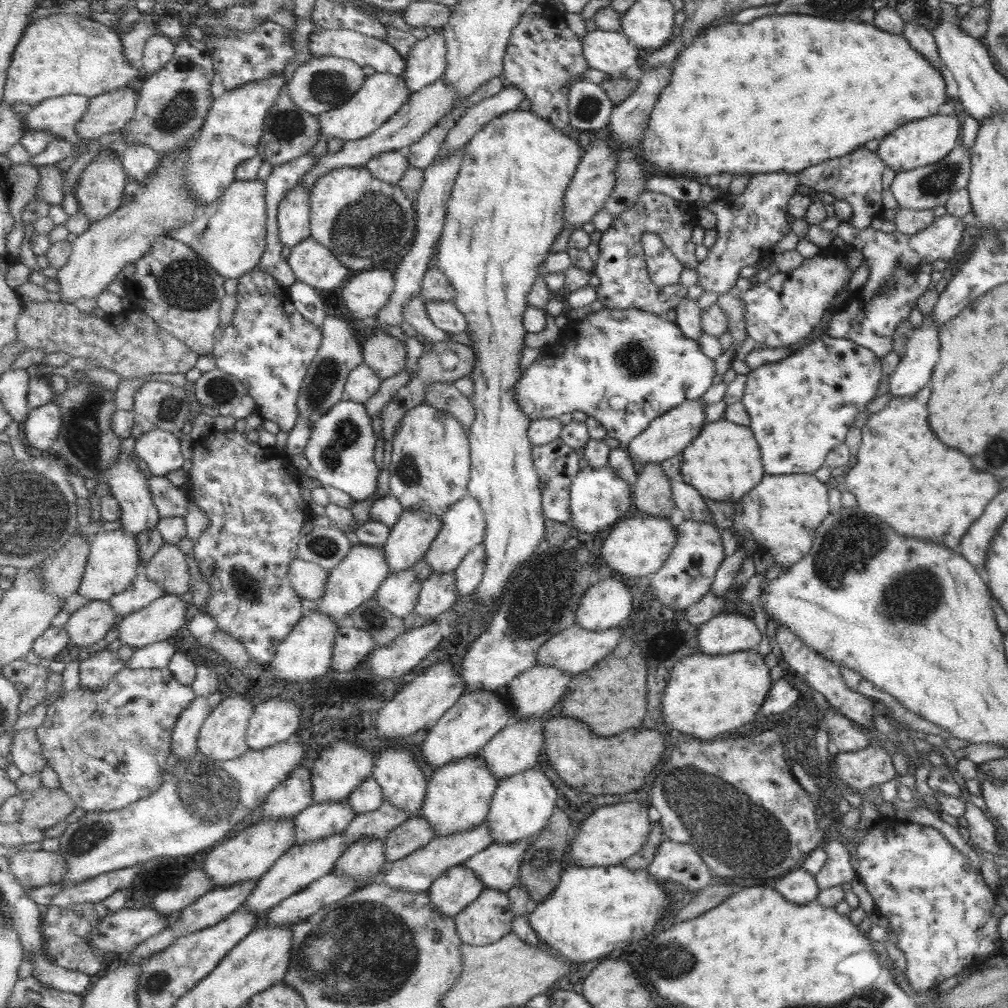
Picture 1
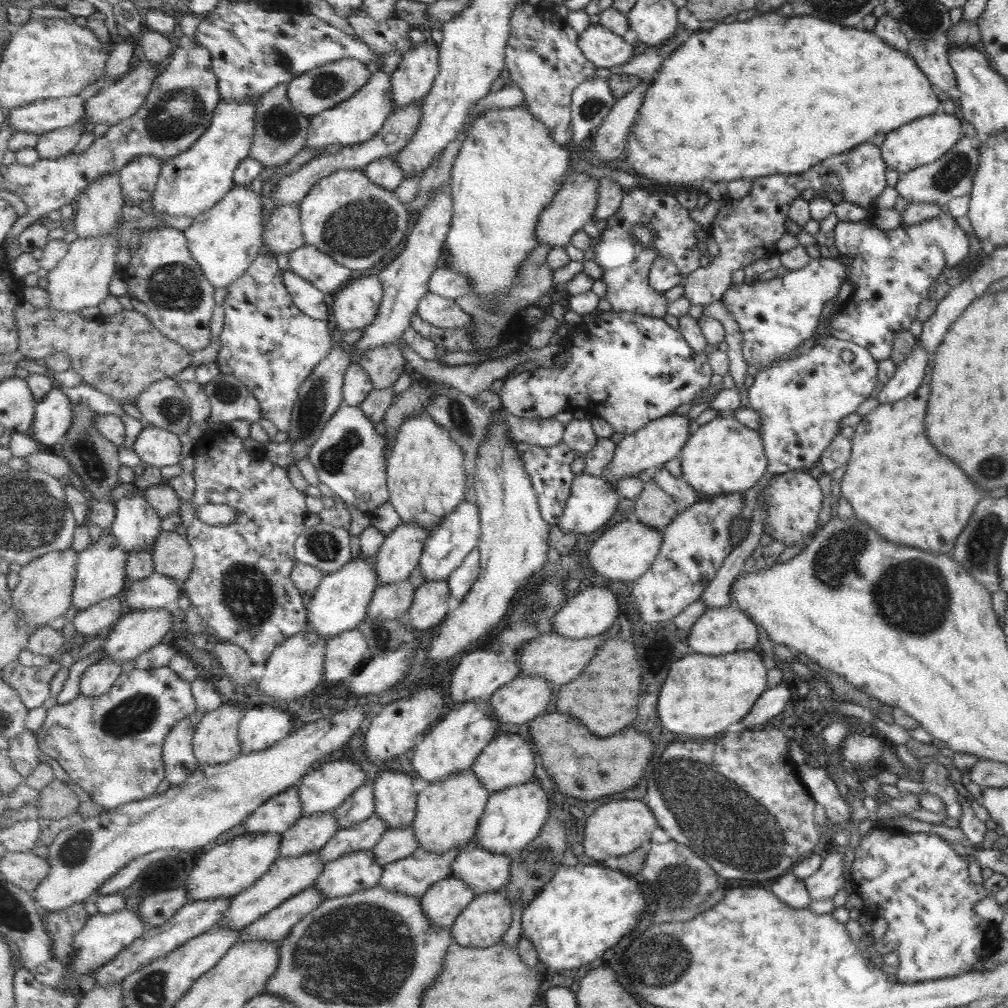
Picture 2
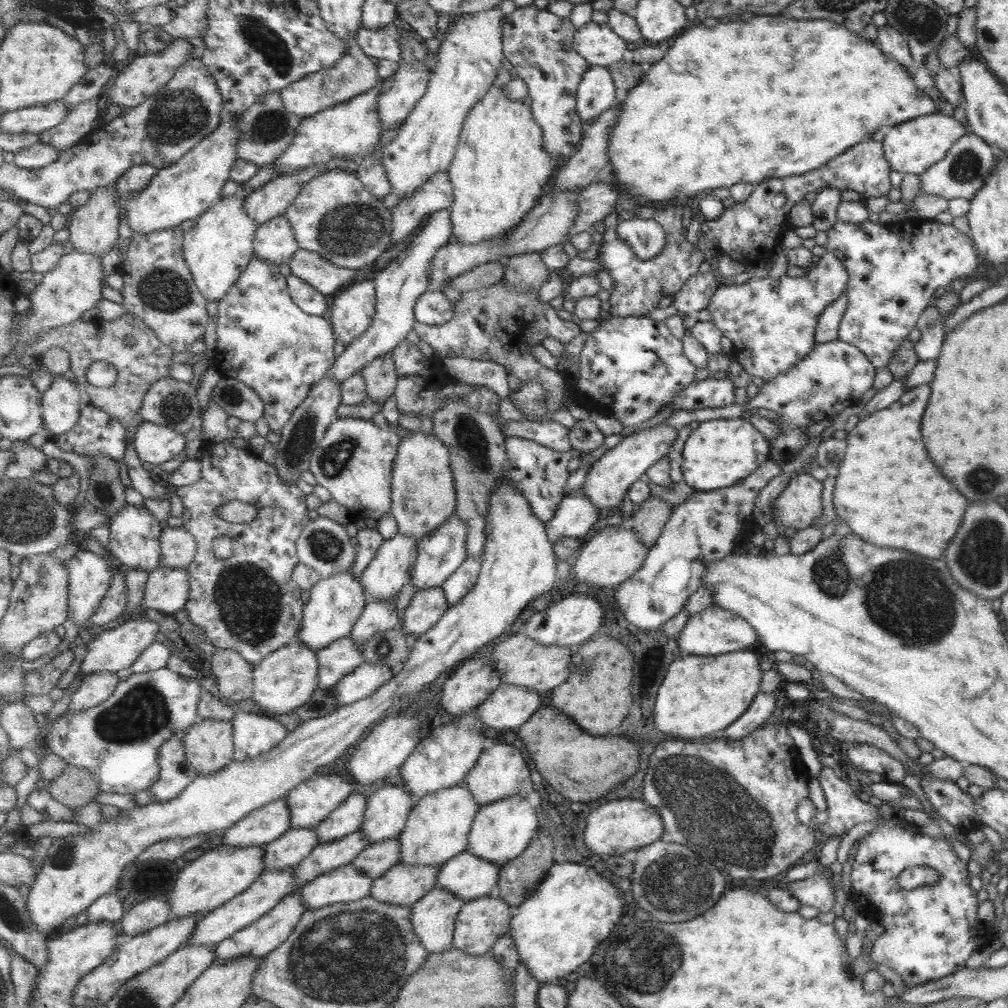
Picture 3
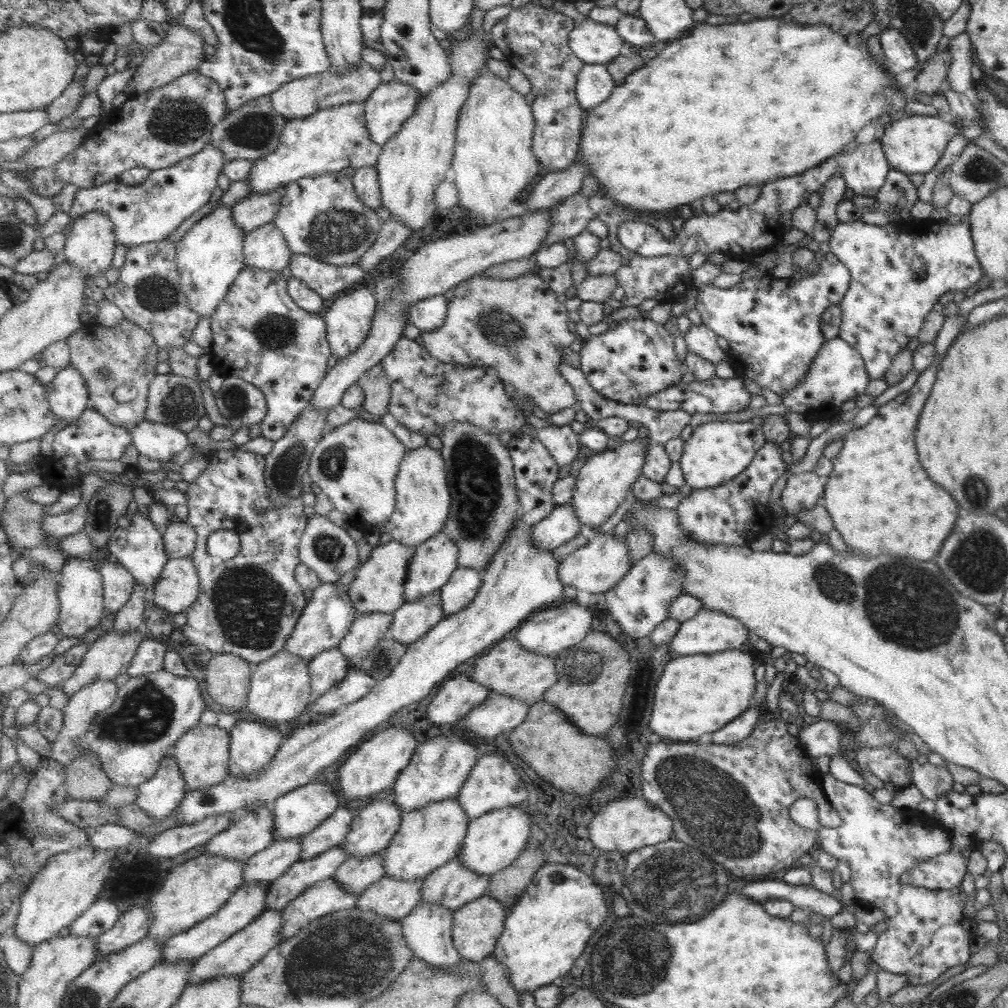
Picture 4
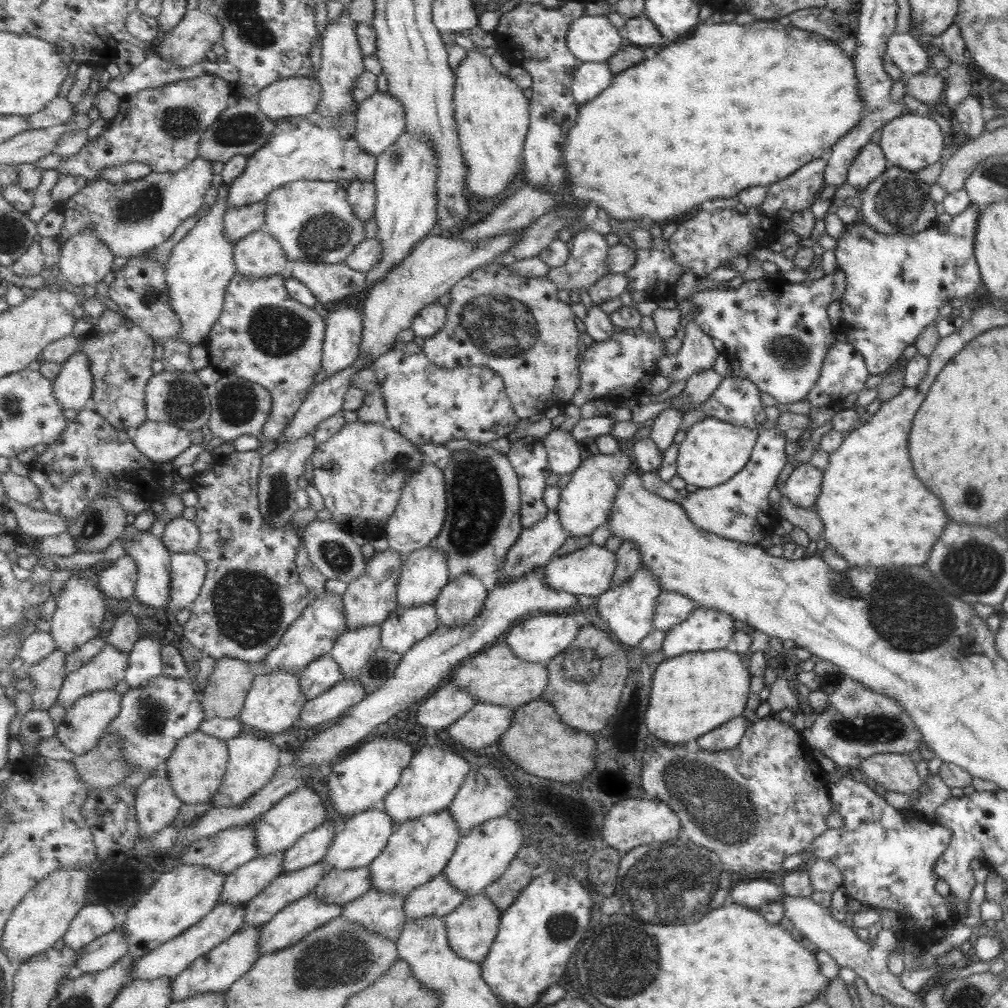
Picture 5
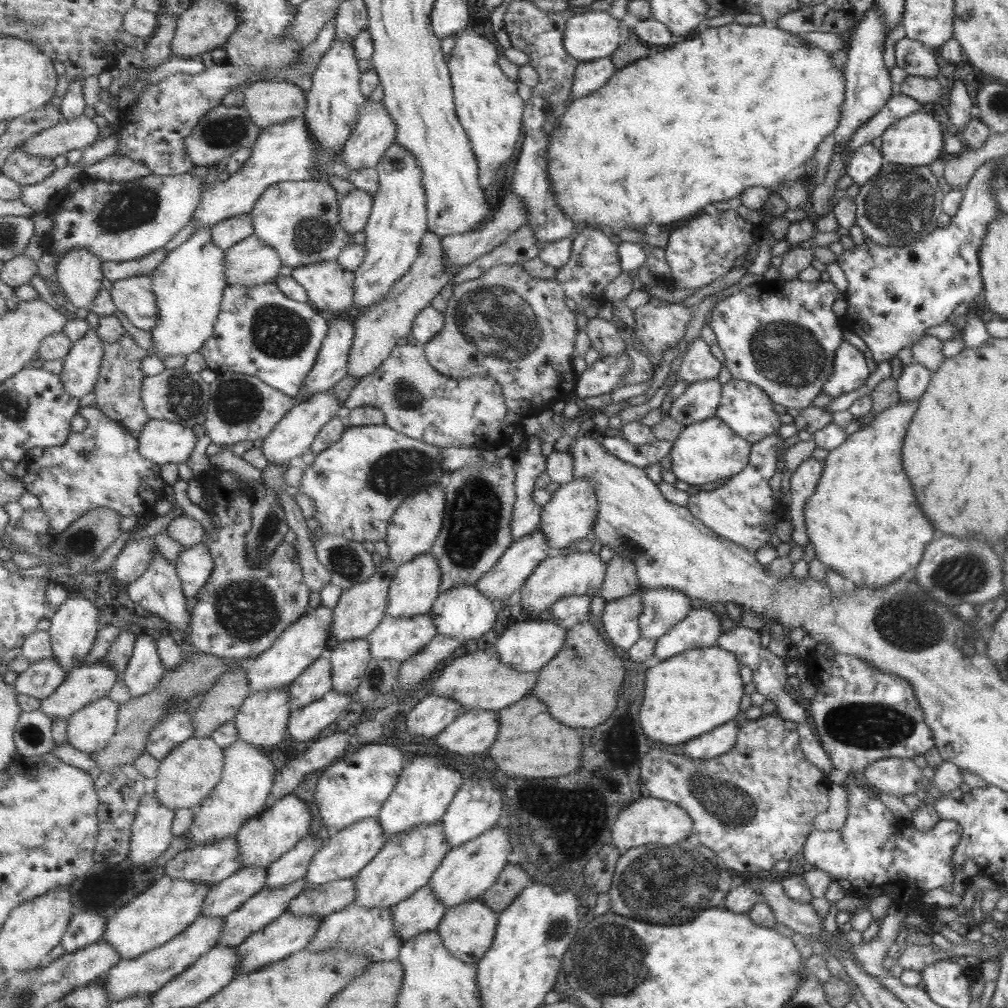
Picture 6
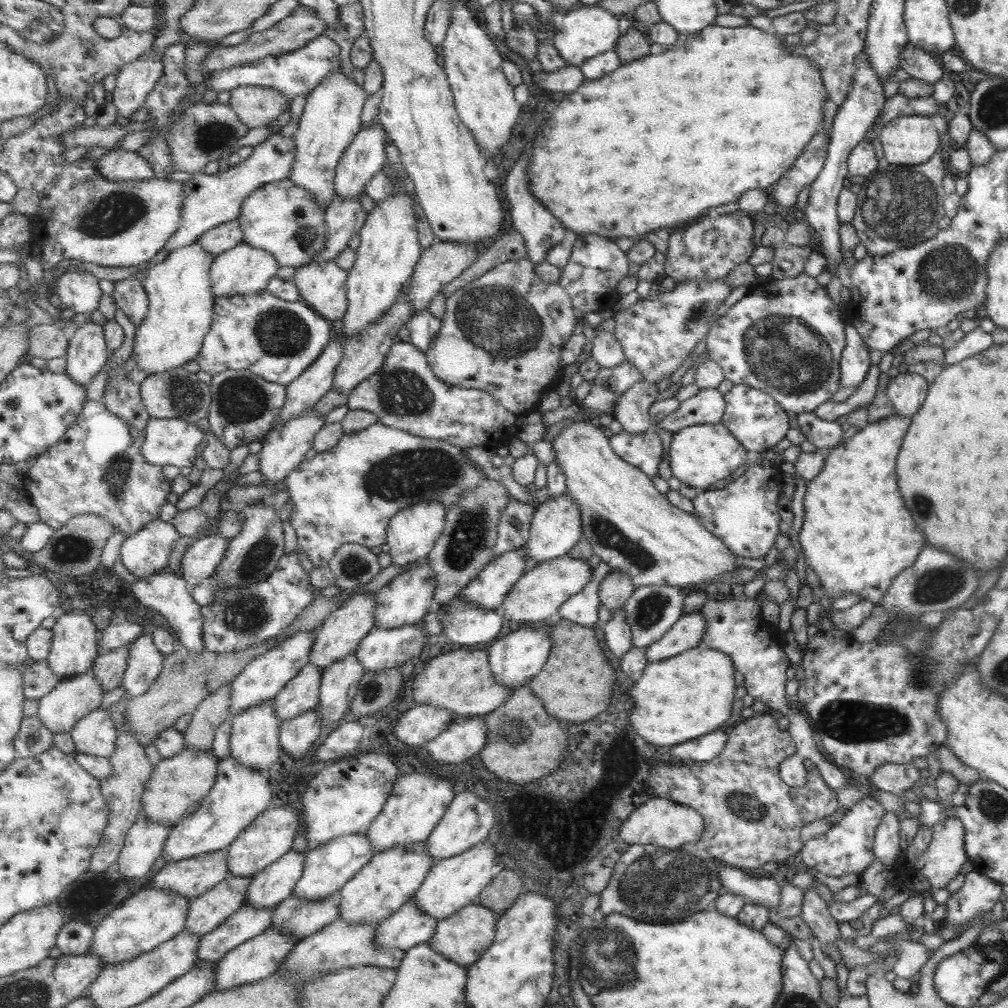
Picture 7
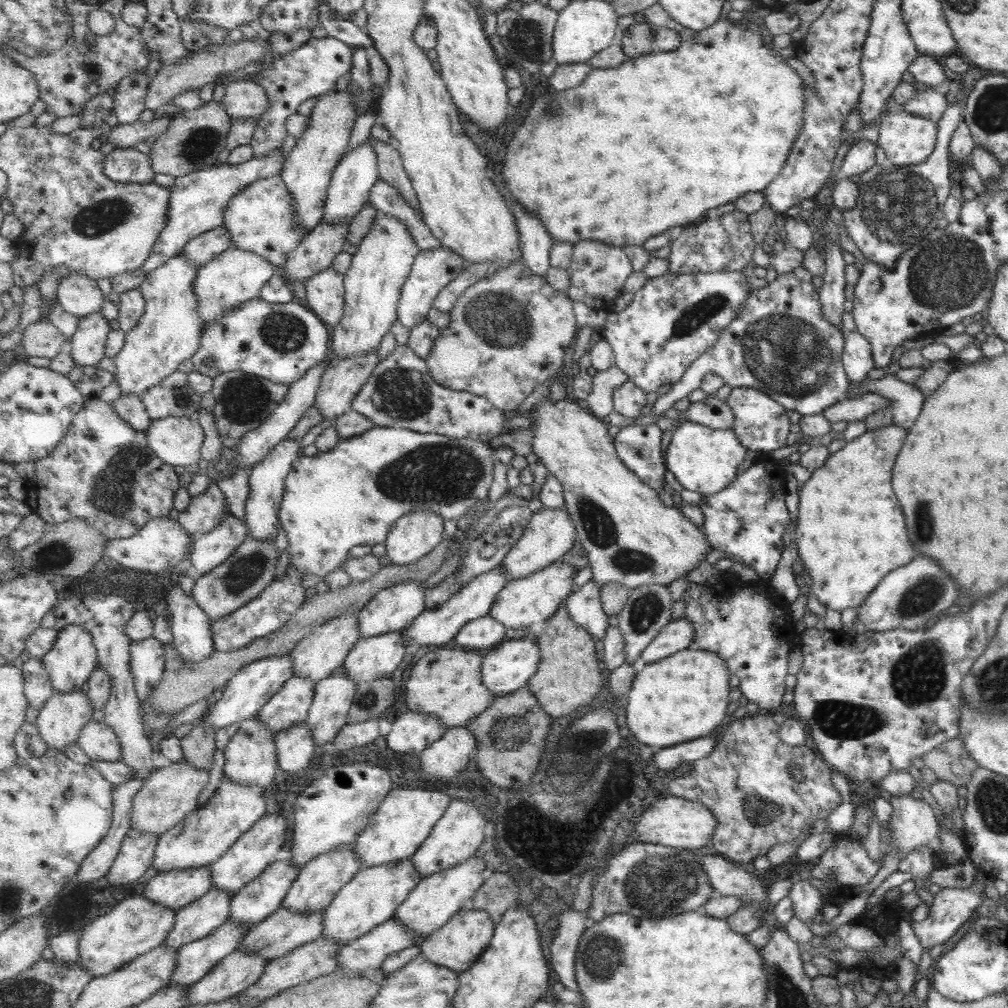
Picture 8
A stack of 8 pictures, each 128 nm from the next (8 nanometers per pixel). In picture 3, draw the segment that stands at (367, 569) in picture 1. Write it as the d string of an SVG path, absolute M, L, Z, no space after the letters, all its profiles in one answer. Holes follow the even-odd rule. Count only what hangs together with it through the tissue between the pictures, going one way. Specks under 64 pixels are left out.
M351 570L333 575L329 579L322 578L310 590L308 603L304 606L304 623L297 639L319 652L333 641L349 637L363 614L368 599L360 578Z

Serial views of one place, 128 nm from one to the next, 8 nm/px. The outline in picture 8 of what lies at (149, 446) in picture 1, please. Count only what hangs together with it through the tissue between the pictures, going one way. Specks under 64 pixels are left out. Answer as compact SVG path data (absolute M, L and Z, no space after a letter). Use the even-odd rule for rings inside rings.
M179 416L161 418L153 421L146 433L155 455L173 467L195 467L202 459L206 435L198 420Z

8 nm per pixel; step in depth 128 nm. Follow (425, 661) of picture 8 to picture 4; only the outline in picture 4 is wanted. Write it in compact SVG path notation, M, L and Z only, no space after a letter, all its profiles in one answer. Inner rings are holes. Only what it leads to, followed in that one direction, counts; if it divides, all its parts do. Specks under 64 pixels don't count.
M514 637L506 638L494 645L475 662L471 680L488 688L490 694L507 695L526 702L529 706L545 698L545 693L559 679L556 660L553 657L531 652Z

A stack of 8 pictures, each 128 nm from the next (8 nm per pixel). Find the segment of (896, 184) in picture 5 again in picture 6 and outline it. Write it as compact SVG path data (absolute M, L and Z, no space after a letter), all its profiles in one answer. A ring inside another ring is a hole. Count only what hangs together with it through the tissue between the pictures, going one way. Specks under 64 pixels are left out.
M882 161L878 172L865 184L861 184L857 195L853 198L855 205L854 224L861 228L865 237L871 239L871 242L878 244L879 247L907 245L921 239L936 228L935 218L942 212L940 204L943 196L936 178L927 166L907 167Z

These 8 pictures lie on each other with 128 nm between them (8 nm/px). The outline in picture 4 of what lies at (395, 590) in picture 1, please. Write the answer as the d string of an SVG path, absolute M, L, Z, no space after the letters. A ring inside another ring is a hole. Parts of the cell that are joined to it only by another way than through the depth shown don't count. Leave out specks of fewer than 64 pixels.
M384 612L357 615L349 634L341 641L339 649L350 666L361 665L362 660L376 650L382 638L389 636L394 616Z

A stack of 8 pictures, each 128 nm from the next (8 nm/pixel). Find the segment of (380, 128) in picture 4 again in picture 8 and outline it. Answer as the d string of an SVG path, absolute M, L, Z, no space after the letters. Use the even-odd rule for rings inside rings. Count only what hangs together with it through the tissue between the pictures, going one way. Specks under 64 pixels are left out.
M363 143L354 151L347 150L337 165L330 184L324 219L333 224L346 223L370 202L373 185L380 179L378 156L371 143Z

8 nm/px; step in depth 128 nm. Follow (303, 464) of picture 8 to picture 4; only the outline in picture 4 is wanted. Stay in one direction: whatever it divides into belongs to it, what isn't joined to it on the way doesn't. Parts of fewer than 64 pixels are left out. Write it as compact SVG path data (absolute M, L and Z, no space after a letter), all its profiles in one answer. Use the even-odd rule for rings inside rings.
M354 419L333 432L325 434L313 454L308 474L333 501L335 508L348 515L351 527L362 532L374 530L377 527L383 529L396 512L396 479L400 475L401 464L408 454L405 444L380 422Z

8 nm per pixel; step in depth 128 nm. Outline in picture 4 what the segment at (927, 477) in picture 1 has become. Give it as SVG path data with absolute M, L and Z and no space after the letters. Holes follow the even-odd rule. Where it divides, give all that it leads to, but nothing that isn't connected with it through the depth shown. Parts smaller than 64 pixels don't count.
M934 360L918 374L917 380L909 390L876 408L875 416L867 424L849 430L842 438L842 447L831 459L833 470L823 480L822 496L825 498L825 508L833 522L833 530L845 540L847 548L863 552L865 556L891 554L911 556L915 560L929 562L937 556L941 548L939 542L945 540L957 518L957 504L953 502L953 498L947 496L943 488L937 488L937 484L933 484L925 476L923 468L917 464L913 446L915 424L930 394L935 380L934 372L939 368L940 362L941 360Z

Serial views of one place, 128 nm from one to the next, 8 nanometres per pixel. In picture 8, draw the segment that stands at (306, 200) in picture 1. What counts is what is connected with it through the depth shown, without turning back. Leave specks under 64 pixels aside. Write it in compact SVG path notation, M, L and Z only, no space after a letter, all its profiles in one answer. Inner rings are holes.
M230 247L214 257L205 266L198 267L195 292L199 299L200 312L204 328L211 327L216 320L222 319L227 311L261 296L262 288L277 274L278 268L260 254Z

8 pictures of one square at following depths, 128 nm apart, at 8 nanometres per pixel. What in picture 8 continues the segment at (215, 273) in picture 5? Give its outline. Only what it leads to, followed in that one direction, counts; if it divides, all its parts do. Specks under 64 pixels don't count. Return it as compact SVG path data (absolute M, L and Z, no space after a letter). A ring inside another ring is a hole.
M185 255L174 256L169 262L151 271L138 289L144 294L146 311L139 324L126 334L123 350L114 358L116 360L116 379L121 385L122 396L141 396L151 387L163 382L178 370L180 364L192 359L200 349L204 324L198 311L199 299L195 292L198 266L194 265Z

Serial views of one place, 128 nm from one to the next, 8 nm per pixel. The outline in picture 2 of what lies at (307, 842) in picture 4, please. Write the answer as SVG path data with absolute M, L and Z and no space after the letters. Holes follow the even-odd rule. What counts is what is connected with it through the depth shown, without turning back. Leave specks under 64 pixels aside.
M373 783L360 786L336 811L335 816L341 829L367 820L376 812Z

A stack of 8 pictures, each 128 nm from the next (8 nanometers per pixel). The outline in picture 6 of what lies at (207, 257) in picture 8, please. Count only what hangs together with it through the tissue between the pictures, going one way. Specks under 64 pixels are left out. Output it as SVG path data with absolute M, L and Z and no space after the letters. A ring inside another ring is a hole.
M251 214L226 218L212 226L214 243L225 250L231 249L254 232L254 220Z

